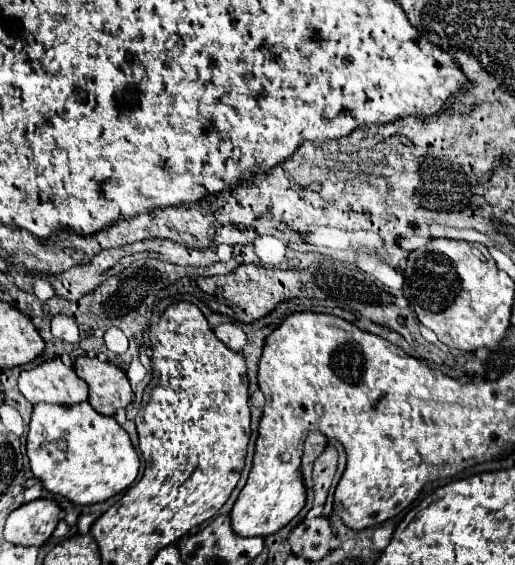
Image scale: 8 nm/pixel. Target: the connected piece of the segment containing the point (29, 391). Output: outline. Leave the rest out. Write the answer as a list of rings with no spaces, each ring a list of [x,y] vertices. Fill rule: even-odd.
[[[59,357],[29,371],[21,371],[19,391],[33,405],[41,401],[55,405],[77,405],[89,399],[87,383],[77,377],[73,367],[63,365]]]

